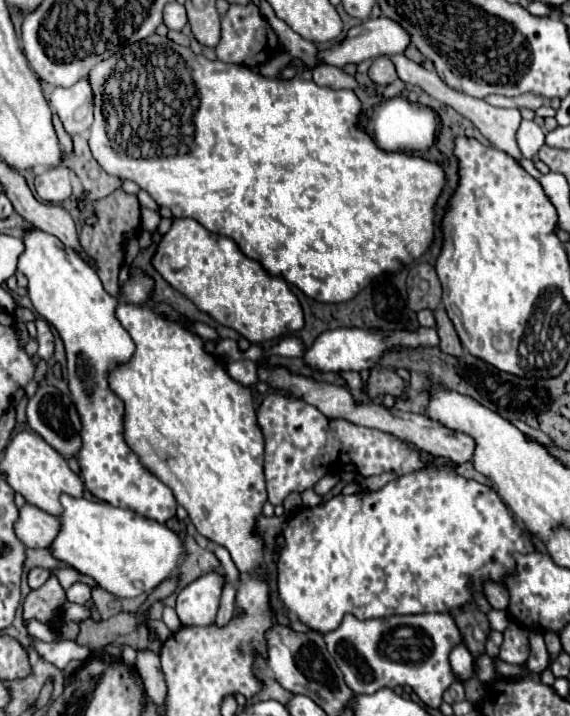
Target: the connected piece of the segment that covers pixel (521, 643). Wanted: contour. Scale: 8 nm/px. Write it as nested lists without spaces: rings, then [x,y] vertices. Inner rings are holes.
[[[513,623],[503,631],[503,637],[499,659],[505,663],[523,665],[527,661],[527,629]]]

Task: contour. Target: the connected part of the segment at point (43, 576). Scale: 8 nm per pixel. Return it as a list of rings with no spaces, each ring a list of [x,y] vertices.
[[[35,567],[35,569],[31,569],[29,571],[29,587],[31,589],[37,589],[37,587],[41,587],[47,579],[51,577],[51,573],[49,573],[49,569],[43,569],[43,567]]]

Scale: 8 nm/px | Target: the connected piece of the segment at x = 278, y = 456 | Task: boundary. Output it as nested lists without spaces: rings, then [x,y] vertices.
[[[281,395],[265,397],[265,401],[257,409],[257,421],[267,437],[265,479],[271,505],[281,505],[291,491],[301,493],[305,489],[311,489],[325,473],[333,469],[333,463],[353,463],[363,477],[387,471],[405,475],[425,467],[419,459],[419,453],[415,449],[409,449],[407,443],[395,439],[393,435],[377,429],[357,427],[345,419],[329,419],[313,405],[299,399],[287,399]]]

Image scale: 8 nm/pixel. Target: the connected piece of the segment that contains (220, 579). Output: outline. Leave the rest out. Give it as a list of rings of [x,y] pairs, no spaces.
[[[207,573],[189,583],[177,597],[177,615],[183,625],[207,627],[215,623],[225,575]]]

